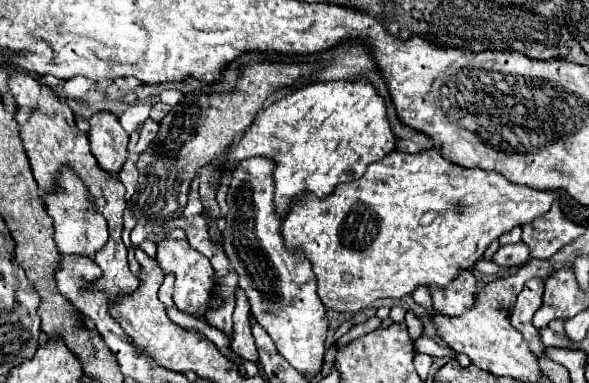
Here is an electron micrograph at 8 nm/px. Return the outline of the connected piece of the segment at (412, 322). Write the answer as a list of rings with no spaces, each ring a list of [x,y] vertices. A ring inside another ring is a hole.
[[[408,311],[408,313],[406,313],[406,325],[408,325],[410,339],[416,341],[416,339],[422,335],[422,321],[420,321],[412,311]]]

